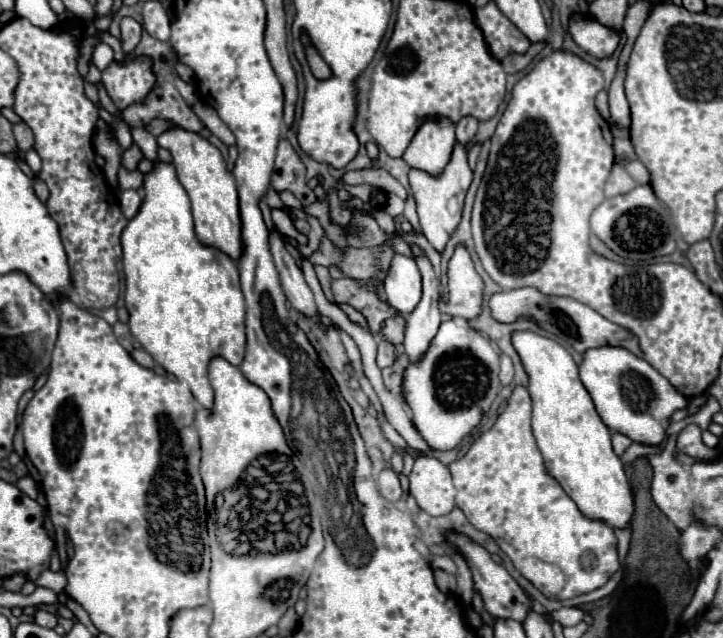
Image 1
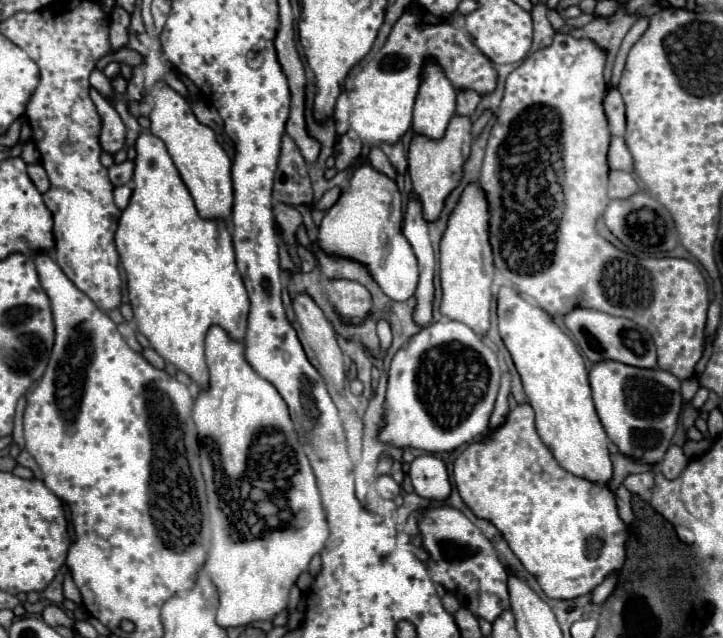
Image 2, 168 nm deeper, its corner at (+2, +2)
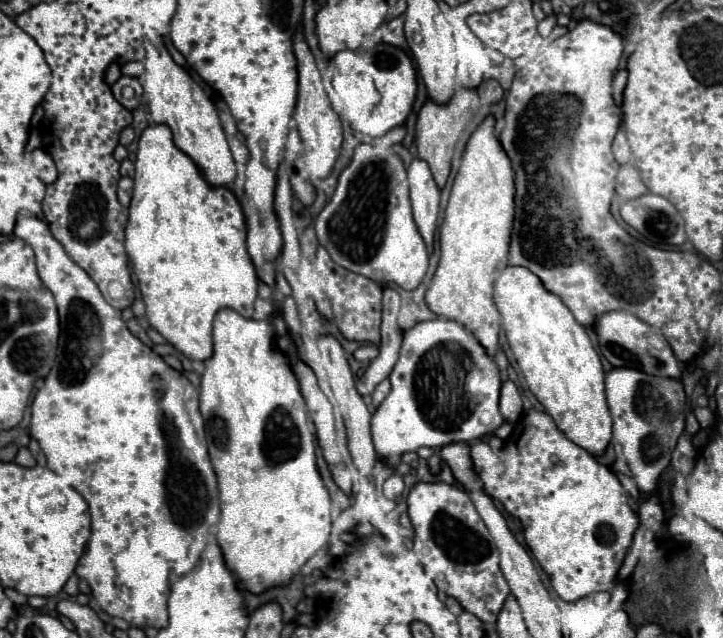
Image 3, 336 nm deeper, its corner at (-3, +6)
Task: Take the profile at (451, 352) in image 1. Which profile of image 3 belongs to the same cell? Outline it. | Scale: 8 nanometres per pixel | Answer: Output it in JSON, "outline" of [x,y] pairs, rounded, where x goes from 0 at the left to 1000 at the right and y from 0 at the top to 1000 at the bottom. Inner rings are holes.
{"outline":[[[607,497],[599,503],[577,506],[571,516],[560,519],[552,566],[538,594],[541,616],[516,647],[513,685],[524,719],[530,719],[544,735],[555,723],[555,713],[563,707],[577,707],[580,701],[613,701],[632,691],[654,691],[682,679],[698,660],[690,647],[690,578],[685,566],[674,556],[674,550],[665,544],[665,538],[657,531],[657,525],[629,503]],[[646,594],[651,594],[651,603],[657,597],[668,600],[668,616],[654,616],[654,607],[646,607]]]}

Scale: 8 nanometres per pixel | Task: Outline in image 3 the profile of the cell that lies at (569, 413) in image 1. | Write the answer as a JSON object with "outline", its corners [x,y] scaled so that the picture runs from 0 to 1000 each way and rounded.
{"outline":[[[704,415],[685,437],[682,447],[682,472],[693,491],[696,516],[704,534],[704,544],[723,582],[732,613],[746,625],[770,669],[801,701],[815,707],[817,713],[831,713],[845,691],[845,647],[837,625],[837,582],[826,550],[817,541],[817,531],[806,509],[798,506],[793,491],[781,481],[776,466],[757,456],[748,437],[732,425],[729,418]]]}

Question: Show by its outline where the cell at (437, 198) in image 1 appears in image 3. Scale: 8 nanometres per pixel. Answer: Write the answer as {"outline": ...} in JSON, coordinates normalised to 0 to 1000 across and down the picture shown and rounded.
{"outline":[[[629,139],[627,152],[615,165],[607,165],[607,161],[591,155],[577,180],[577,199],[574,199],[577,237],[580,237],[580,246],[593,255],[596,271],[599,271],[607,293],[613,293],[621,277],[629,224],[632,224],[640,199],[646,196],[646,190],[651,190],[654,180],[660,177],[663,165],[665,165],[665,158],[663,158],[660,139]]]}

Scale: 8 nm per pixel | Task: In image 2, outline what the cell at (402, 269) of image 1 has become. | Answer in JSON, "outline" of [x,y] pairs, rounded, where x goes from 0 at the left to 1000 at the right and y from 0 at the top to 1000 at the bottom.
{"outline":[[[506,255],[490,268],[481,296],[473,299],[467,318],[445,343],[440,384],[456,400],[503,412],[542,472],[564,472],[578,447],[578,412],[567,381],[553,365],[553,343],[556,306],[548,287]]]}

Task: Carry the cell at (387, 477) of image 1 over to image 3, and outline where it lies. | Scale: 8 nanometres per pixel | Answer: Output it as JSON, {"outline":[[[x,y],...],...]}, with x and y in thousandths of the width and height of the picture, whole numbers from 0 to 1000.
{"outline":[[[544,741],[533,757],[530,757],[530,773],[535,782],[552,782],[557,773],[557,751],[555,745]]]}

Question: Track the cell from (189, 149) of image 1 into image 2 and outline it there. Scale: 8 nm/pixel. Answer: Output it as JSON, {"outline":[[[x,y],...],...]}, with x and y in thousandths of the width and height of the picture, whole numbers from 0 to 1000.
{"outline":[[[216,130],[213,139],[210,139],[210,149],[213,149],[213,174],[207,177],[207,205],[221,215],[254,284],[254,290],[260,293],[266,312],[268,312],[268,321],[271,321],[271,331],[277,334],[277,340],[282,343],[315,343],[321,337],[321,281],[318,281],[318,249],[313,243],[313,237],[302,227],[299,221],[299,212],[290,199],[279,196],[271,190],[271,183],[266,180],[266,168],[243,146],[238,143],[235,136],[230,136],[227,130]]]}

